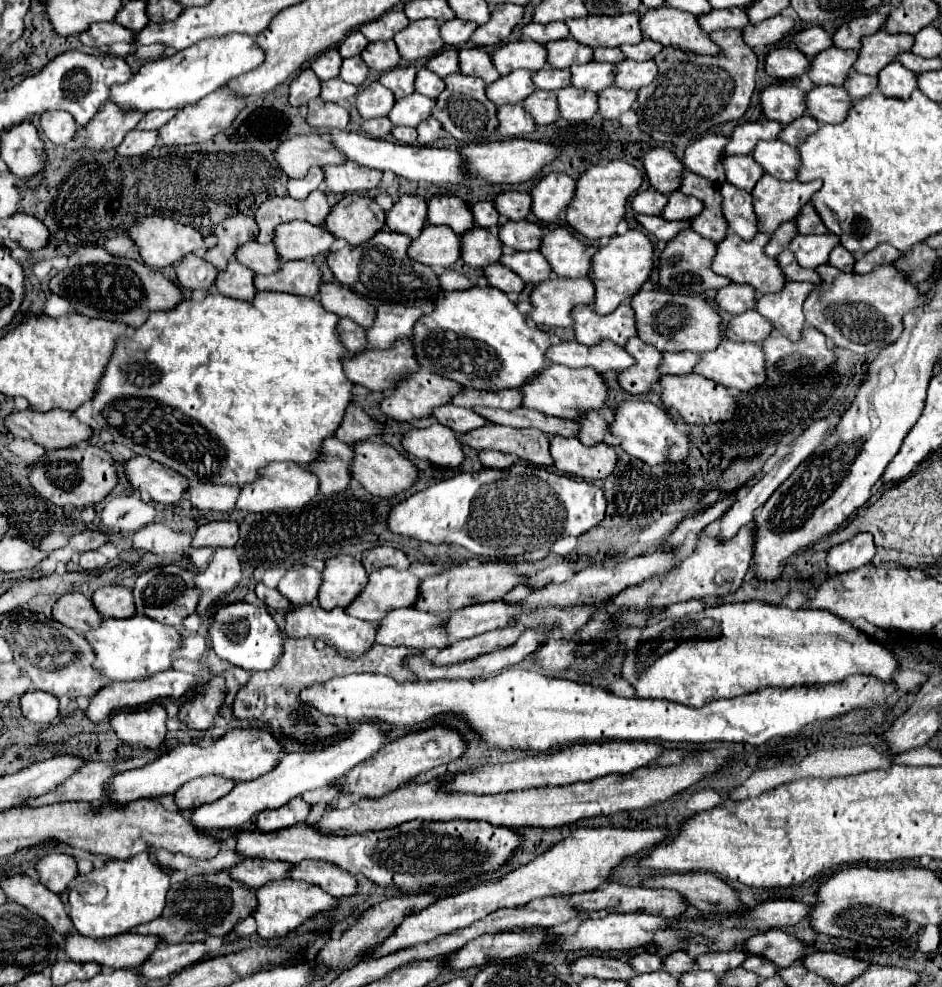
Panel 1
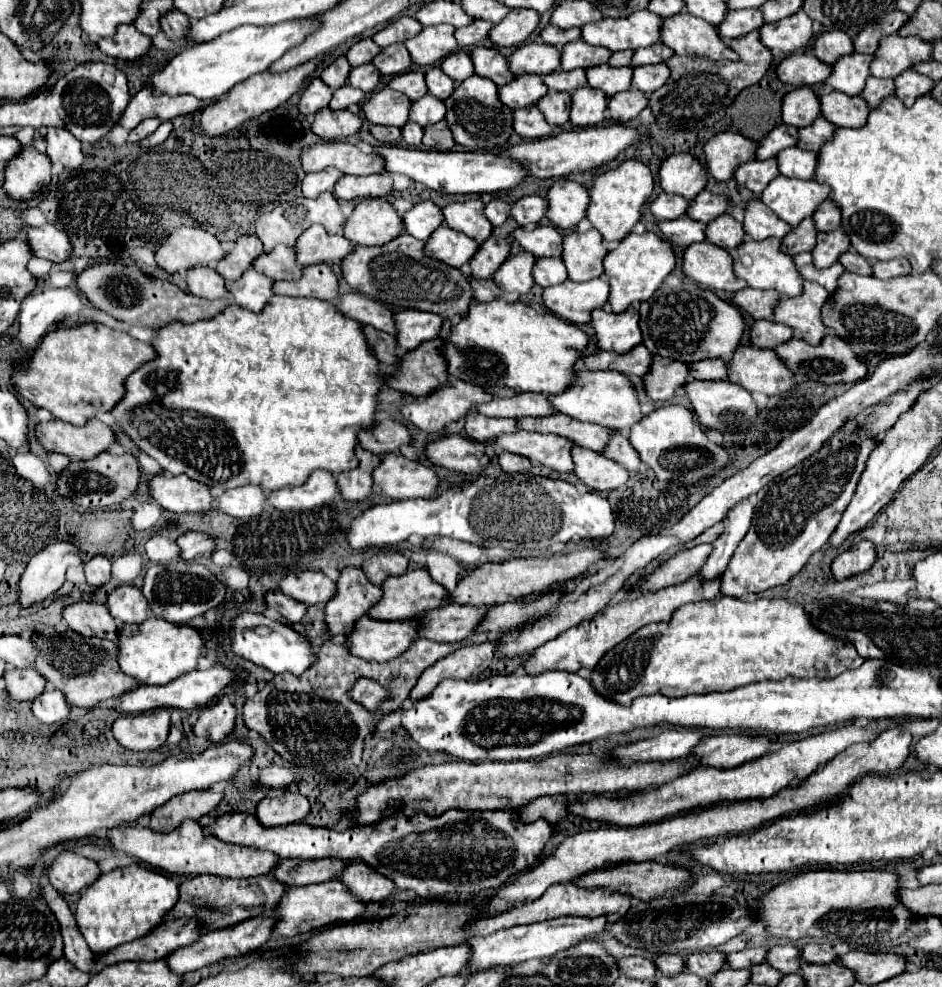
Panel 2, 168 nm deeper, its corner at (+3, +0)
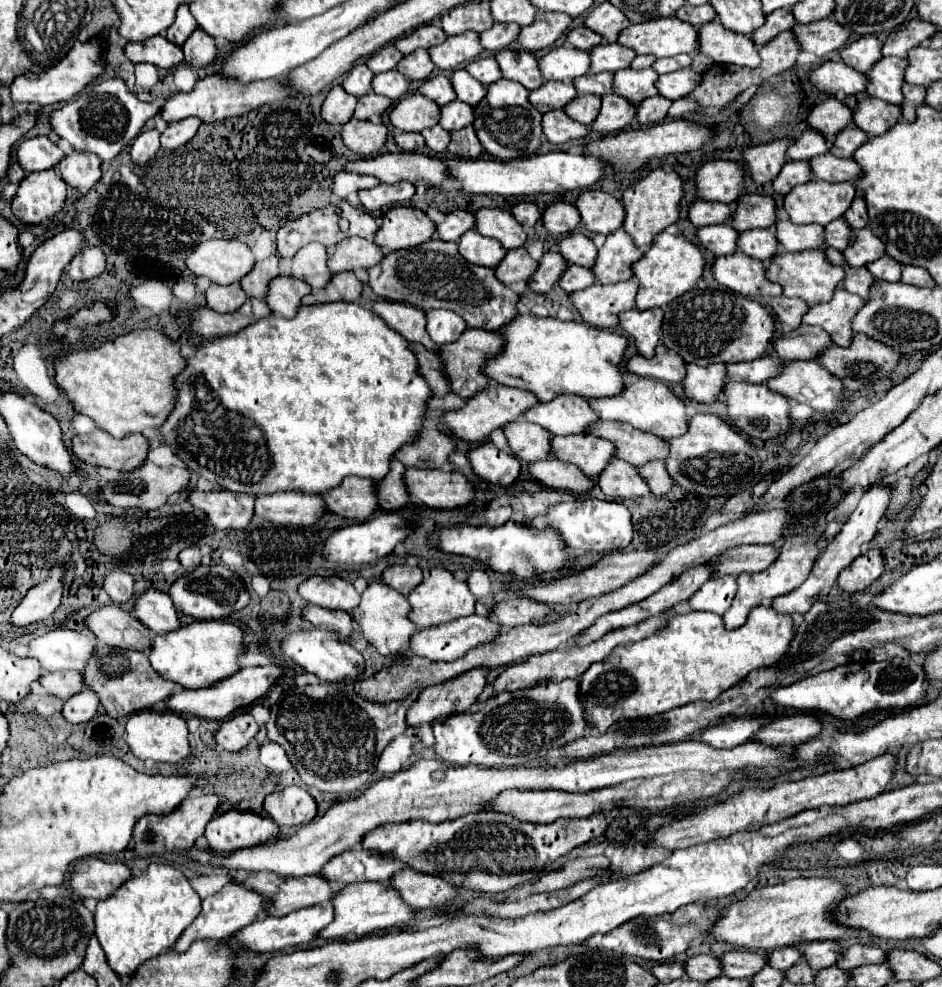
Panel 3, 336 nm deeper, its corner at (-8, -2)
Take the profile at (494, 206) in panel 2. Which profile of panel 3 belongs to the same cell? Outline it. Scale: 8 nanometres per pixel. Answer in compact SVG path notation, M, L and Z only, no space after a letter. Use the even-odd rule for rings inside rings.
M523 201L523 203L517 203L513 209L511 209L511 213L513 213L513 217L525 227L525 229L531 229L539 219L541 219L541 209L535 205L535 203L527 203L527 201Z

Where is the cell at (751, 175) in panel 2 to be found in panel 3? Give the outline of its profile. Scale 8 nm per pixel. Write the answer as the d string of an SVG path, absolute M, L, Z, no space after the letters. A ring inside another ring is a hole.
M789 161L785 163L785 169L777 177L777 181L773 181L773 189L781 195L787 195L795 185L809 183L811 177L813 173L809 161Z

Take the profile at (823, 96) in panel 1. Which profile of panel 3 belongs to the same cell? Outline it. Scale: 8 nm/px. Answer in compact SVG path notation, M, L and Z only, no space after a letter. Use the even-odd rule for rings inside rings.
M867 97L857 103L853 115L855 115L853 121L857 123L859 129L869 133L869 137L877 137L899 123L901 105L893 105L893 103L887 103L881 99Z

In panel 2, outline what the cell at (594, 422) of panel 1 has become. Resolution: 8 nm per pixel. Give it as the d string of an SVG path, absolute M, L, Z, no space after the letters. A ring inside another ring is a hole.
M610 429L610 441L602 451L604 457L610 457L618 463L622 463L628 471L640 471L640 457L630 445L630 441L622 435L618 429Z

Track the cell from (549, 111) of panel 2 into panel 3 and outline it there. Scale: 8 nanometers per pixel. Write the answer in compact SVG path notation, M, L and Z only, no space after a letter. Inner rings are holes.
M579 95L577 101L571 101L565 107L565 113L569 113L569 117L573 117L575 121L591 125L597 119L599 109L601 109L601 97L597 97L597 95Z

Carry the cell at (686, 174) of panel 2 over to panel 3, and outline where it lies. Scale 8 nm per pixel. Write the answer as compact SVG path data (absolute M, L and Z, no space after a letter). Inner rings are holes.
M709 161L697 173L697 193L705 201L737 203L745 189L745 167L737 161Z

